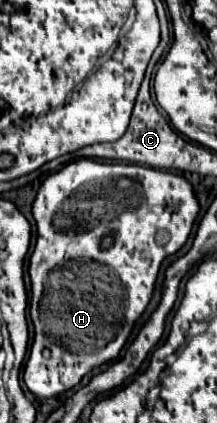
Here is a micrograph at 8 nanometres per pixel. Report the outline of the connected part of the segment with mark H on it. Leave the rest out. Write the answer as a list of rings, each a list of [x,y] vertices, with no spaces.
[[[76,159],[72,163],[68,163],[64,169],[52,173],[50,177],[46,177],[36,193],[36,199],[32,203],[32,215],[38,227],[38,237],[36,237],[36,245],[34,251],[30,255],[30,265],[28,265],[28,275],[30,275],[30,321],[34,325],[34,339],[32,339],[32,347],[30,347],[30,355],[26,359],[24,365],[24,383],[28,387],[28,391],[32,395],[36,395],[38,399],[50,399],[50,397],[58,397],[62,393],[66,393],[68,389],[76,387],[82,377],[86,373],[90,373],[92,369],[104,365],[106,361],[114,361],[118,359],[122,347],[126,345],[136,321],[140,319],[140,315],[144,313],[144,309],[148,307],[152,293],[154,293],[154,283],[156,283],[156,275],[158,269],[162,265],[162,261],[168,255],[174,255],[178,249],[184,247],[184,243],[188,241],[188,235],[192,231],[192,225],[198,217],[200,205],[198,205],[198,197],[192,189],[192,183],[184,177],[184,175],[176,175],[176,173],[168,173],[168,171],[158,171],[152,167],[144,167],[144,165],[132,165],[132,163],[104,163],[104,161],[96,161],[96,159]]]

